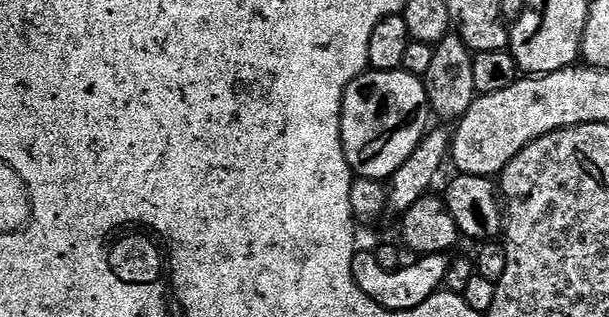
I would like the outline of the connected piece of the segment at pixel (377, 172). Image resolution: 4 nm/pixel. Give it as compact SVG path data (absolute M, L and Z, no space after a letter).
M403 69L390 71L366 71L350 87L344 89L342 115L340 116L340 138L348 166L357 178L369 177L372 181L383 182L395 175L430 129L430 110L424 82L419 77L410 75Z

